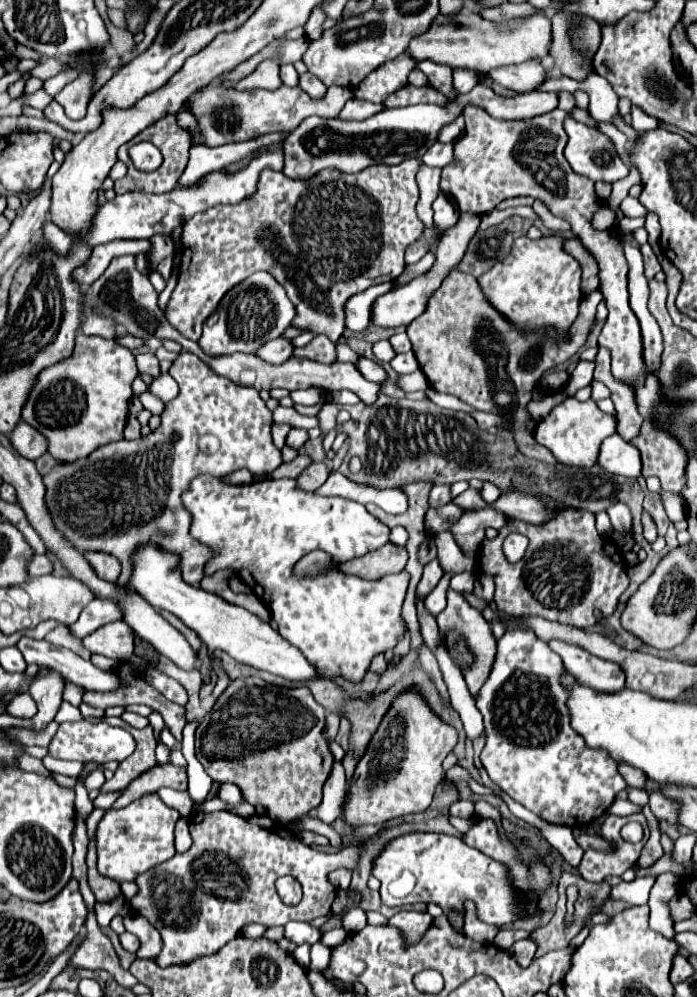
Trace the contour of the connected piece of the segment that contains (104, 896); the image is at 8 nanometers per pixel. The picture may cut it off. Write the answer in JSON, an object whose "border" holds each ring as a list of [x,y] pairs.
{"border":[[[94,841],[88,845],[88,885],[90,889],[94,891],[96,899],[98,901],[112,901],[112,897],[120,895],[120,885],[108,877],[102,877],[98,871],[96,871],[96,847],[94,847]]]}

